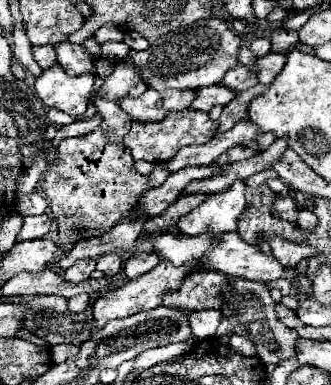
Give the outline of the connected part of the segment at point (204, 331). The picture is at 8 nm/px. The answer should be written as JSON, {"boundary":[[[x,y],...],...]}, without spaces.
{"boundary":[[[202,310],[189,314],[190,327],[198,340],[213,338],[221,320],[223,320],[223,314],[219,310]]]}

